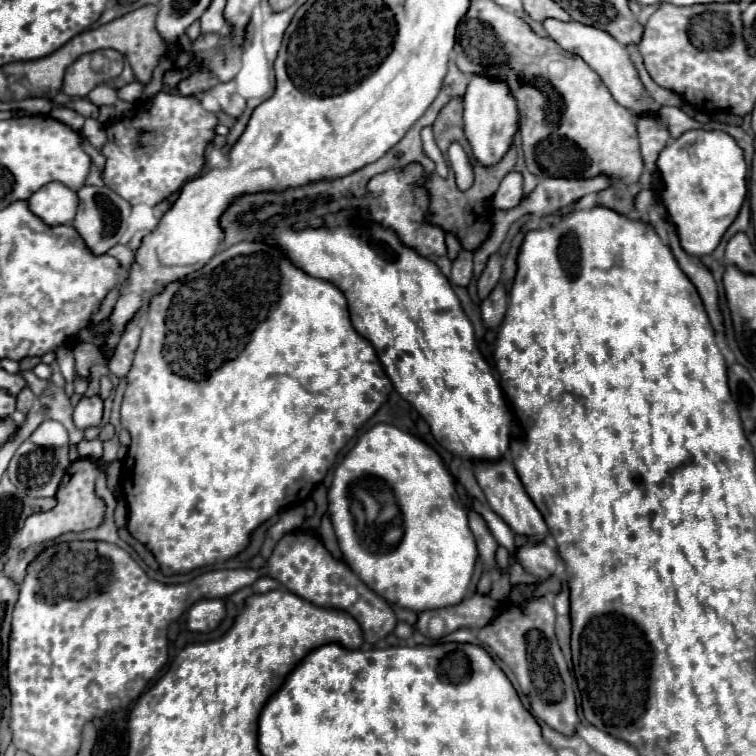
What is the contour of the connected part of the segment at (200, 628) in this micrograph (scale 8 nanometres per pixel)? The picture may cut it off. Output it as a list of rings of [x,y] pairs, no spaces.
[[[220,598],[198,600],[188,610],[188,628],[194,632],[212,632],[226,616],[226,606]]]

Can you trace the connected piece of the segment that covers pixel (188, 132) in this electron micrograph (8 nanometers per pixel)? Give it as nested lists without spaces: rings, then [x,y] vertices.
[[[160,90],[154,98],[140,102],[134,116],[106,124],[108,140],[100,148],[106,158],[104,184],[130,204],[160,204],[204,168],[204,150],[216,136],[216,124],[216,114],[208,112],[198,98]]]

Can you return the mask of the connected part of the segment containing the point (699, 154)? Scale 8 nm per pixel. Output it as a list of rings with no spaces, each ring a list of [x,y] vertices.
[[[690,130],[690,132],[682,134],[680,138],[676,138],[670,146],[666,146],[664,152],[660,152],[660,156],[656,160],[656,174],[658,174],[662,186],[658,190],[642,188],[634,198],[636,212],[642,214],[640,220],[650,224],[648,212],[654,206],[654,202],[660,202],[666,208],[668,222],[672,222],[676,226],[676,234],[678,234],[678,240],[680,240],[680,246],[684,248],[684,252],[690,256],[696,256],[696,258],[712,254],[712,250],[718,246],[720,238],[724,236],[726,228],[738,216],[740,206],[746,198],[746,162],[744,162],[744,154],[738,148],[738,144],[734,142],[734,138],[720,130]]]

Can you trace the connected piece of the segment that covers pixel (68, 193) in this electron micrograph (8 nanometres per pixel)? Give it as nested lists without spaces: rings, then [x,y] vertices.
[[[50,182],[32,194],[28,204],[30,210],[50,226],[72,224],[78,208],[78,194],[60,182]]]

